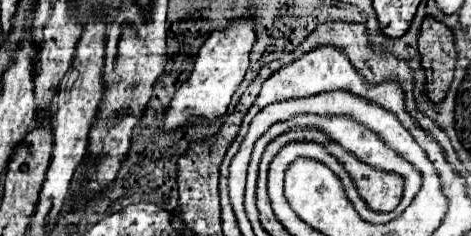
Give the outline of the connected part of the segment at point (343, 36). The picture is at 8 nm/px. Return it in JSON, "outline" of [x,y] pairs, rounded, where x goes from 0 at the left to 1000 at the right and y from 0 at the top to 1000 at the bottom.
{"outline":[[[705,85],[705,93],[688,93],[688,102],[679,102],[624,220],[616,220],[611,237],[599,237],[594,254],[582,254],[582,263],[573,263],[573,271],[565,271],[552,305],[548,305],[548,322],[539,331],[539,347],[522,373],[522,390],[518,390],[518,407],[510,415],[510,441],[514,441],[514,458],[518,458],[518,483],[527,475],[527,458],[539,441],[539,424],[544,424],[544,407],[548,407],[548,390],[552,390],[552,364],[556,364],[556,347],[586,297],[586,288],[599,288],[599,280],[607,280],[611,263],[620,263],[620,254],[628,254],[628,246],[637,246],[641,229],[650,229],[654,212],[662,212],[662,203],[671,203],[675,186],[705,186],[705,195],[722,195],[730,220],[735,220],[735,237],[747,254],[747,271],[764,297],[764,314],[773,314],[773,331],[781,331],[781,347],[815,347],[815,331],[849,331],[849,347],[858,347],[858,390],[862,390],[862,432],[866,432],[866,475],[875,483],[875,500],[883,500],[887,517],[892,517],[892,534],[900,534],[913,568],[926,568],[926,517],[917,508],[917,500],[909,500],[900,475],[892,475],[887,466],[887,449],[883,449],[883,415],[879,415],[879,339],[875,339],[875,288],[866,280],[866,263],[862,254],[854,254],[854,246],[841,246],[837,229],[828,229],[828,220],[820,220],[820,212],[811,212],[811,203],[794,203],[794,195],[786,195],[786,169],[781,169],[781,127],[777,127],[777,110],[773,102],[760,102],[760,93],[726,93],[726,85]]]}

